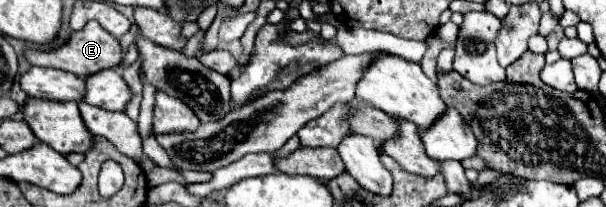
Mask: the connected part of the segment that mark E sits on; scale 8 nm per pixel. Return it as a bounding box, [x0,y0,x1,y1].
[26,22,124,78]

